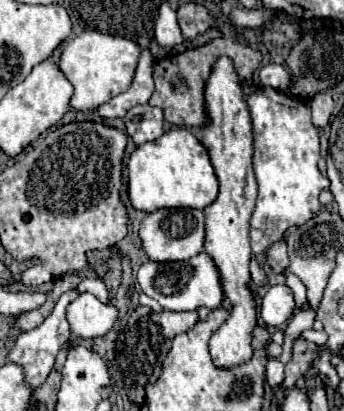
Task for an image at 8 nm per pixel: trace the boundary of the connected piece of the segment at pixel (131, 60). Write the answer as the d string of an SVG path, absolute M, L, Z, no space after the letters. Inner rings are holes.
M97 30L83 32L69 40L65 46L61 58L59 58L59 70L65 74L65 78L73 84L75 92L71 98L71 108L77 112L93 110L117 94L125 92L133 80L135 66L139 60L139 46L127 38L121 36L111 36L111 34L101 34Z

